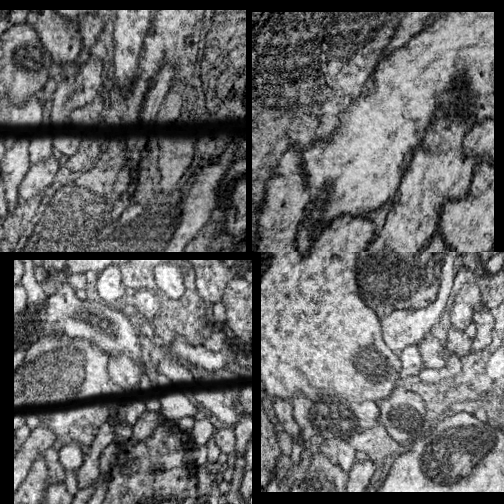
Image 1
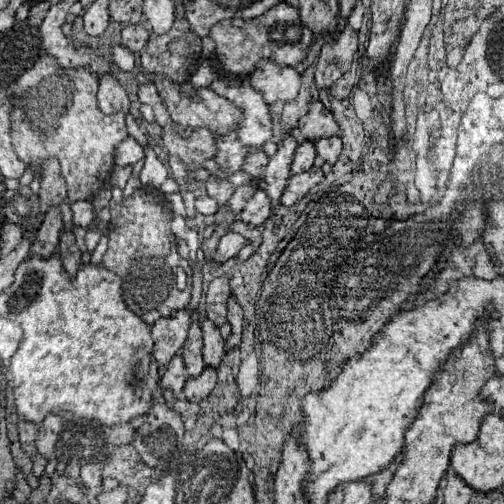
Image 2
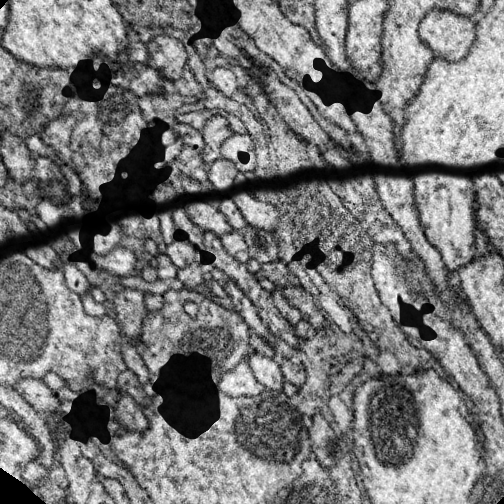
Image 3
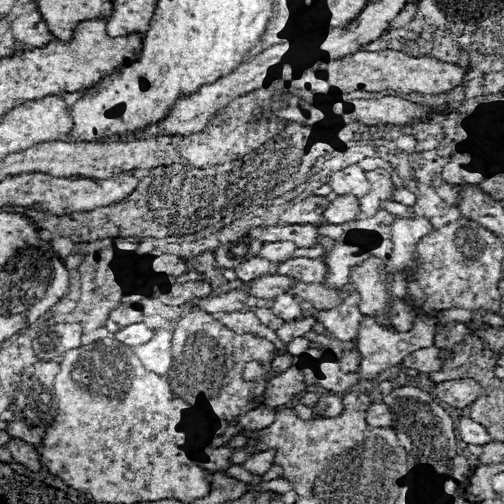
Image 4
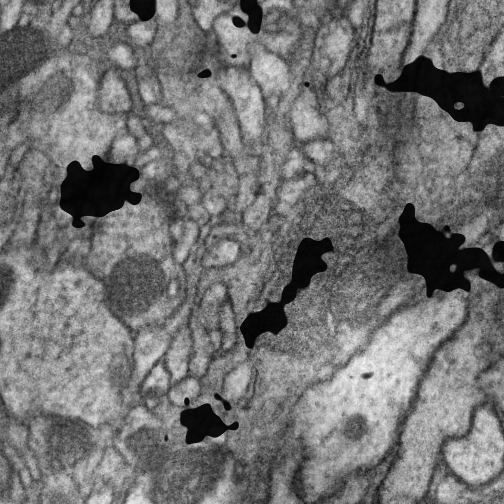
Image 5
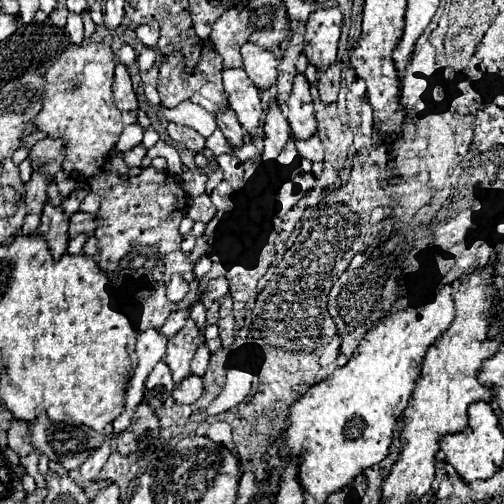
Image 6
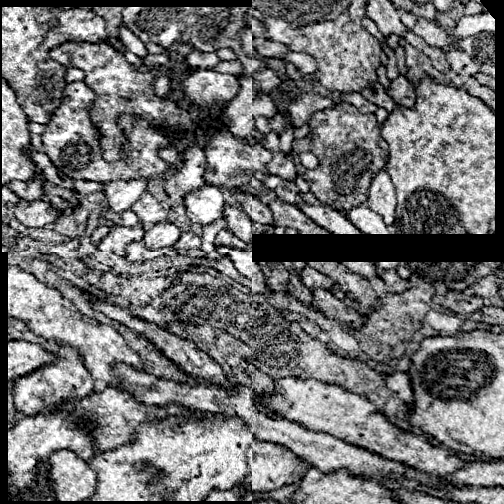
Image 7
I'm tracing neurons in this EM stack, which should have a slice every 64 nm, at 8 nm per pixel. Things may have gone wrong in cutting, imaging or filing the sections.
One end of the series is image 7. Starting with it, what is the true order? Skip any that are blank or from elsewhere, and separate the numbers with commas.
7, 3, 4, 1, 2, 5, 6

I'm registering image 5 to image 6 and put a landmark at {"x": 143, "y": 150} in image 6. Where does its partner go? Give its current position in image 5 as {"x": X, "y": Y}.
{"x": 135, "y": 155}

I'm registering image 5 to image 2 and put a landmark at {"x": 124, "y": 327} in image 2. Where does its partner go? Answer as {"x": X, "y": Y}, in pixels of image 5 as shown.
{"x": 104, "y": 332}

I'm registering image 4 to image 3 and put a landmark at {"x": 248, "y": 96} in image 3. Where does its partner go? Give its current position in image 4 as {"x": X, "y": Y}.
{"x": 380, "y": 135}

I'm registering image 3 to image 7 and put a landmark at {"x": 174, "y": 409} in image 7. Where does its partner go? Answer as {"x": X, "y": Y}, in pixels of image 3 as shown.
{"x": 399, "y": 154}

